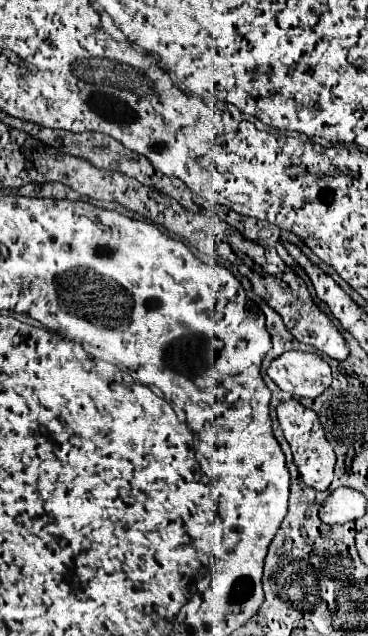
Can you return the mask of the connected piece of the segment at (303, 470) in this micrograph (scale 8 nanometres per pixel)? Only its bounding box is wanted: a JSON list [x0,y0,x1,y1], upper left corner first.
[278,400,336,490]

